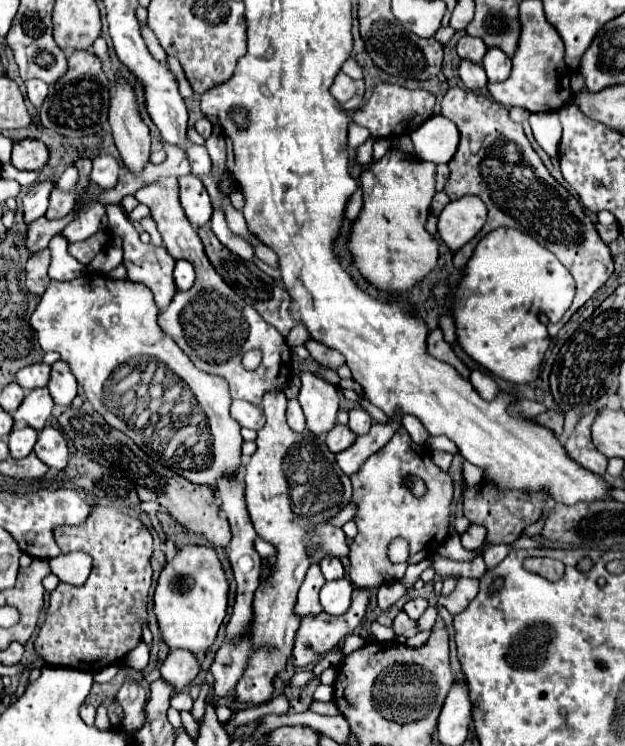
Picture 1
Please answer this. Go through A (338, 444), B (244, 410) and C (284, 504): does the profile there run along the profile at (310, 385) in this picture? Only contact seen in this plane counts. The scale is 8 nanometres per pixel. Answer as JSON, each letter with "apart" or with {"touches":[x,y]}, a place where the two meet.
{"A":{"touches":[329,430]},"B":"apart","C":{"touches":[317,435]}}

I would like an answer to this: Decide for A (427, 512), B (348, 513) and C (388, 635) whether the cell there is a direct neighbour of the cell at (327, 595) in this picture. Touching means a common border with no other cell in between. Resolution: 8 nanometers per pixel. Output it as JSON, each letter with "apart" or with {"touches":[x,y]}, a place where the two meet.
{"A":{"touches":[350,581]},"B":"apart","C":"apart"}

